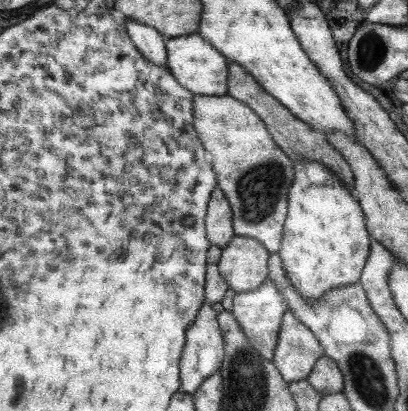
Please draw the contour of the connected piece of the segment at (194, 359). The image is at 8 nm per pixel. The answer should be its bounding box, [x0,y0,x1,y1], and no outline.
[181,303,225,395]

